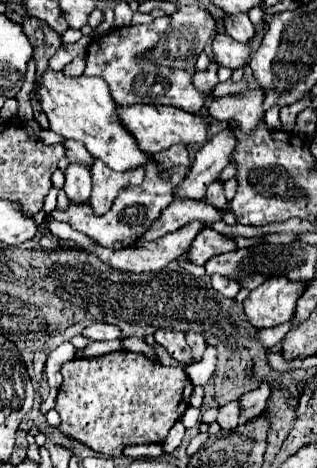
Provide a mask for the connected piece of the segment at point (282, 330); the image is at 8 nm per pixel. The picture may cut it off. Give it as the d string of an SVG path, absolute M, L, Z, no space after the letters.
M290 319L290 321L284 323L284 325L278 325L278 327L272 327L272 329L262 329L262 331L258 333L258 339L262 341L264 347L274 347L274 345L278 345L278 343L284 339L284 335L292 329L292 325L294 325L294 321Z

